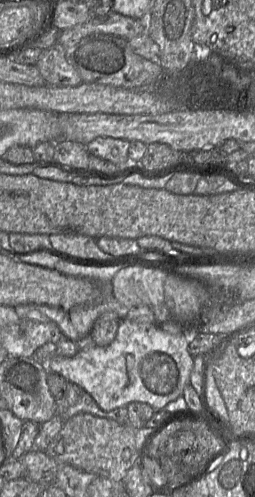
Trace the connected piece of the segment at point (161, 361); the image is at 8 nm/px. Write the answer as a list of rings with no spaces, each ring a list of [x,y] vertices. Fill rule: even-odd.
[[[127,318],[121,319],[115,339],[108,346],[98,346],[90,340],[78,341],[78,352],[74,357],[57,356],[45,365],[47,370],[64,377],[68,382],[83,388],[104,411],[127,406],[130,402],[144,402],[155,410],[182,396],[184,386],[189,383],[189,376],[194,366],[193,356],[188,351],[189,334],[171,334],[159,324],[140,324]]]

